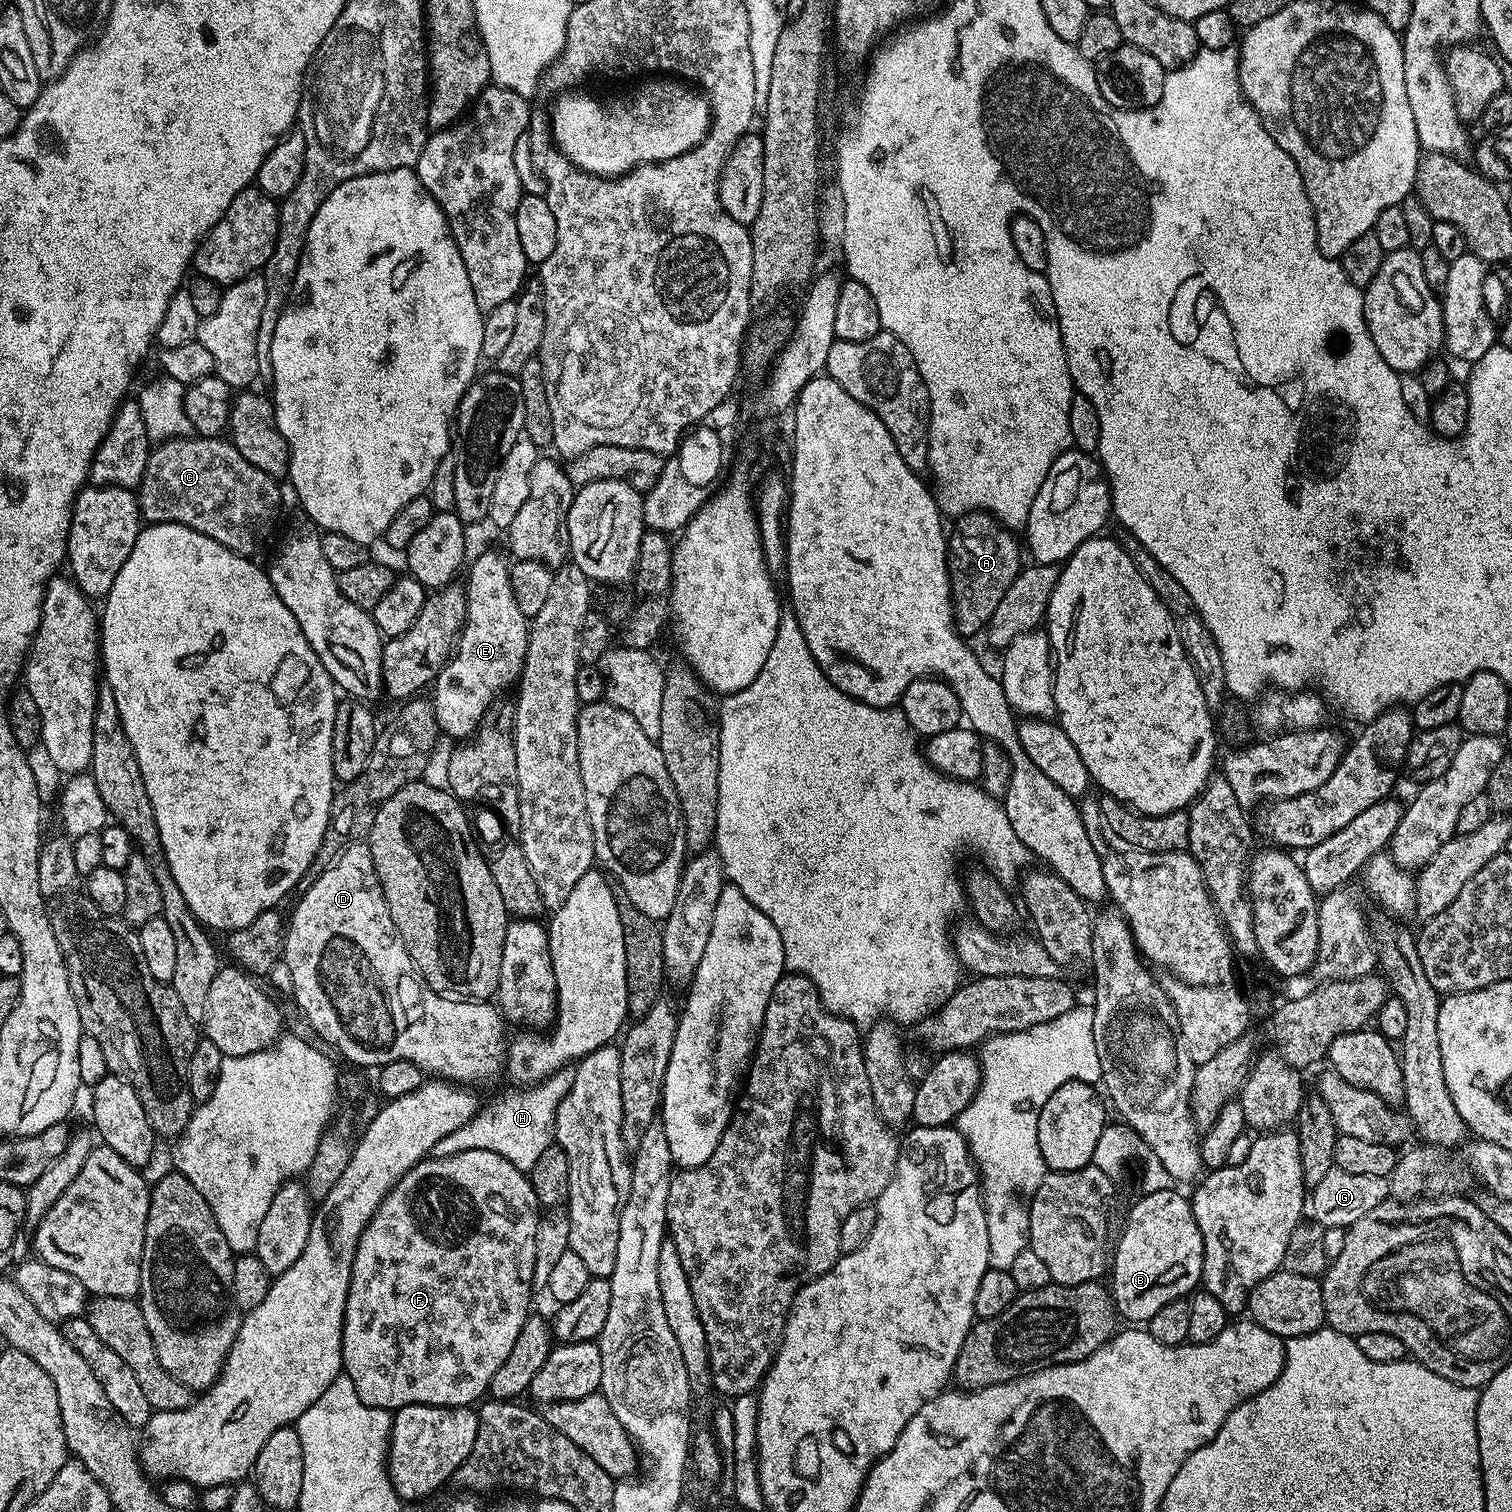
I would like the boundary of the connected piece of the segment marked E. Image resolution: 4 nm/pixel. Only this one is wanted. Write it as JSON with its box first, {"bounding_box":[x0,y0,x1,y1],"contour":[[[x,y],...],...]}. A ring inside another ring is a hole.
{"bounding_box":[430,552,530,737],"contour":[[[484,552],[471,564],[472,561],[466,568],[464,628],[456,641],[454,655],[436,675],[430,692],[432,709],[445,737],[471,737],[489,715],[488,707],[495,702],[496,695],[519,681],[528,649],[530,620],[518,610],[514,586],[510,586],[509,561],[504,561],[496,552]]]}

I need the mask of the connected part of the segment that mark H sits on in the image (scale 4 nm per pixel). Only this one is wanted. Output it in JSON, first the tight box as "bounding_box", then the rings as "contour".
{"bounding_box":[431,1066,574,1174],"contour":[[[570,1066],[560,1068],[542,1081],[519,1087],[522,1089],[504,1094],[490,1105],[483,1105],[470,1122],[439,1139],[432,1147],[431,1155],[434,1158],[452,1157],[466,1150],[490,1150],[513,1162],[525,1174],[529,1173],[539,1155],[554,1142],[556,1110],[573,1085],[574,1072]]]}

